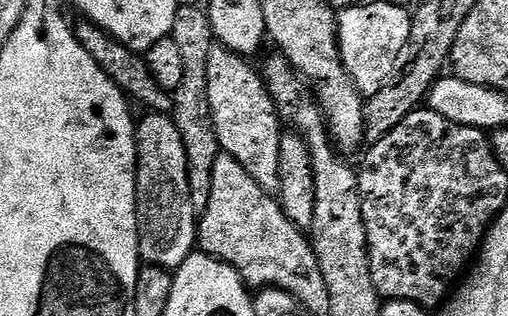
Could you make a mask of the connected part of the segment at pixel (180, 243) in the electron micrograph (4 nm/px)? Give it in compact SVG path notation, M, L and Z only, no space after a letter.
M149 112L144 116L148 117L139 118L136 127L136 214L138 215L138 227L140 228L140 260L149 265L157 265L159 269L175 271L179 269L182 262L193 253L198 245L198 210L196 210L192 202L188 164L186 163L186 147L182 143L182 135L178 135L178 127L171 116L153 112Z

